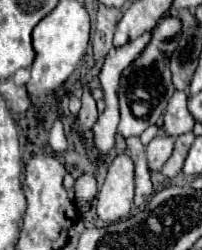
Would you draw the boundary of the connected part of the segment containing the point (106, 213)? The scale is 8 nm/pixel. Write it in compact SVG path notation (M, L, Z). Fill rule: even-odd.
M118 155L108 167L102 191L96 197L96 213L102 221L126 219L134 205L134 163L128 155Z

